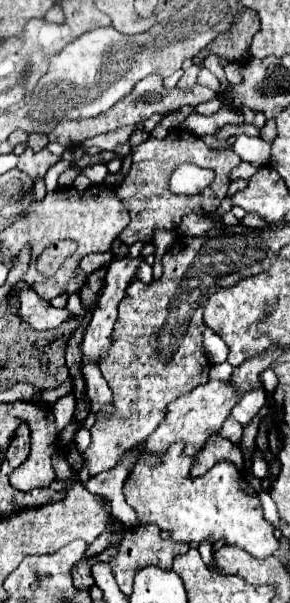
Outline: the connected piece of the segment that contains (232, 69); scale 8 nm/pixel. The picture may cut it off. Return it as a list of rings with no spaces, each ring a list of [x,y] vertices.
[[[233,62],[229,63],[224,68],[225,76],[231,85],[239,84],[242,81],[240,74],[240,64]]]

